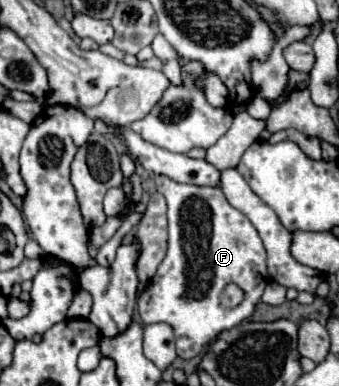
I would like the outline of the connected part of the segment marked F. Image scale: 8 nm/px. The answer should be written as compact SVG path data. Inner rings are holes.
M164 175L156 177L156 189L160 195L168 201L168 253L164 261L160 263L156 275L148 283L148 287L138 297L138 313L144 325L150 323L168 323L174 329L176 335L176 353L182 359L196 357L204 345L212 343L220 331L232 329L240 325L246 317L252 315L256 303L262 297L262 291L268 281L266 271L266 251L262 245L262 239L258 237L258 231L248 221L244 213L234 209L224 193L218 187L196 187L196 185L184 185L176 183ZM228 283L238 285L244 291L244 299L228 309L222 307L220 295Z

